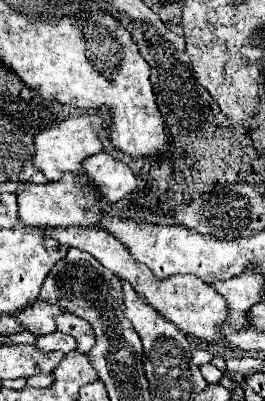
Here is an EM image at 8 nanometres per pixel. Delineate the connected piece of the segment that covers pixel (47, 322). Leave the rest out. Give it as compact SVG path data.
M35 300L31 306L23 308L17 314L17 320L31 334L51 334L51 332L55 332L53 316L57 316L61 312L63 310L57 308L55 304L47 304L45 300Z

